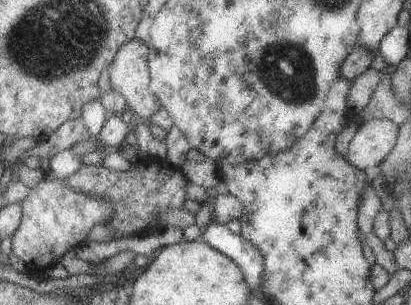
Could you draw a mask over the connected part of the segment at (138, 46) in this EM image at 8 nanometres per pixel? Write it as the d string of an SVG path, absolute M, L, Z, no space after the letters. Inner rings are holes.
M131 39L119 46L108 70L110 87L124 97L128 117L149 119L160 103L148 92L150 80L143 42Z

